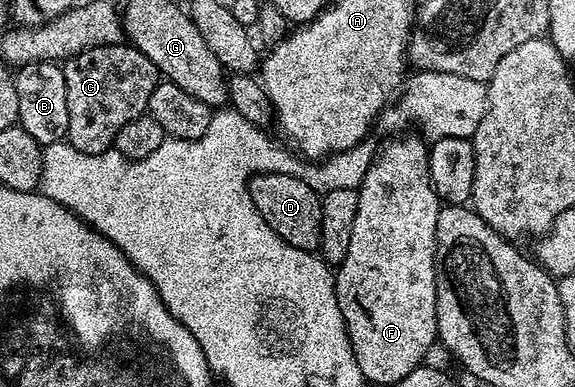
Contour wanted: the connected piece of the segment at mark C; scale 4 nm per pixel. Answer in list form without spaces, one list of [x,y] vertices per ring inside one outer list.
[[[128,42],[104,44],[83,50],[63,64],[67,86],[67,143],[83,154],[99,154],[113,148],[113,140],[135,118],[146,115],[151,94],[159,83],[151,58]]]

